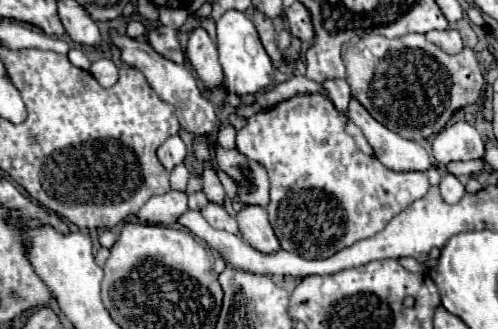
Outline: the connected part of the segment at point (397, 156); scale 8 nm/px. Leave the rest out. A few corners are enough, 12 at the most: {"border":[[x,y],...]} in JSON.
{"border":[[354,98],[350,120],[394,172],[428,170],[426,150],[378,124]]}

